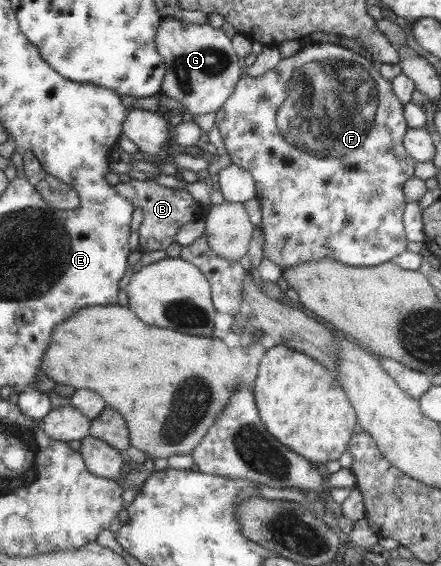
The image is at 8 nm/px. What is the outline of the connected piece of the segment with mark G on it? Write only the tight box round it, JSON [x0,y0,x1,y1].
[154,16,240,116]

